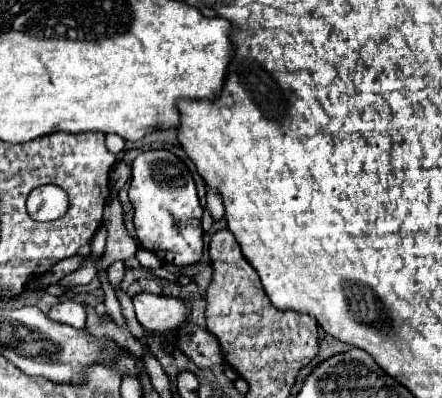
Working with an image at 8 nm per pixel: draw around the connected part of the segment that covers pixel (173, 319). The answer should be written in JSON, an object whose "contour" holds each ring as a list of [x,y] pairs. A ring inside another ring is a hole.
{"contour":[[[138,292],[132,296],[132,302],[138,322],[152,332],[172,332],[186,322],[186,306],[178,298]]]}

